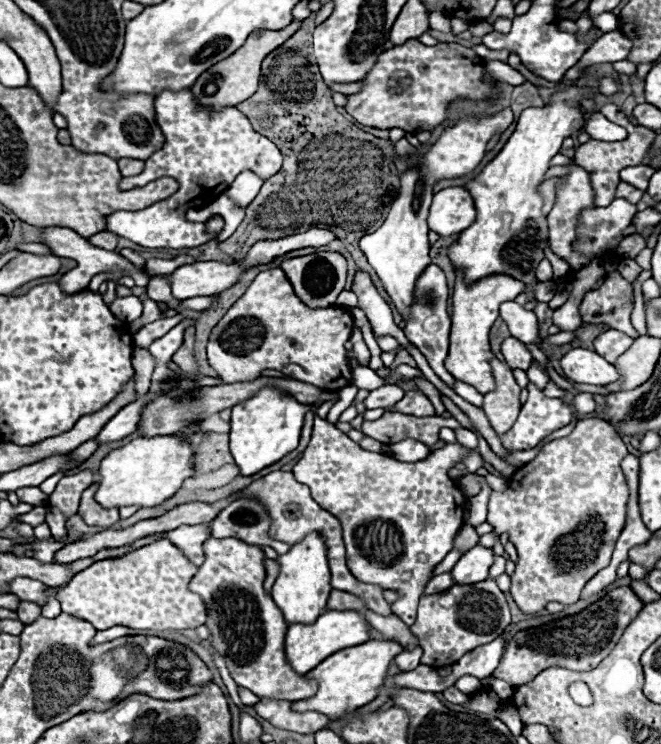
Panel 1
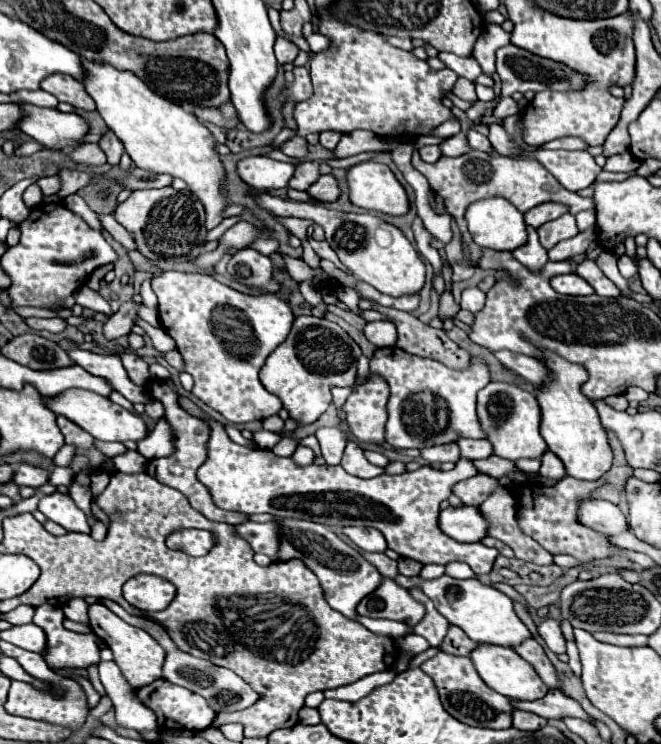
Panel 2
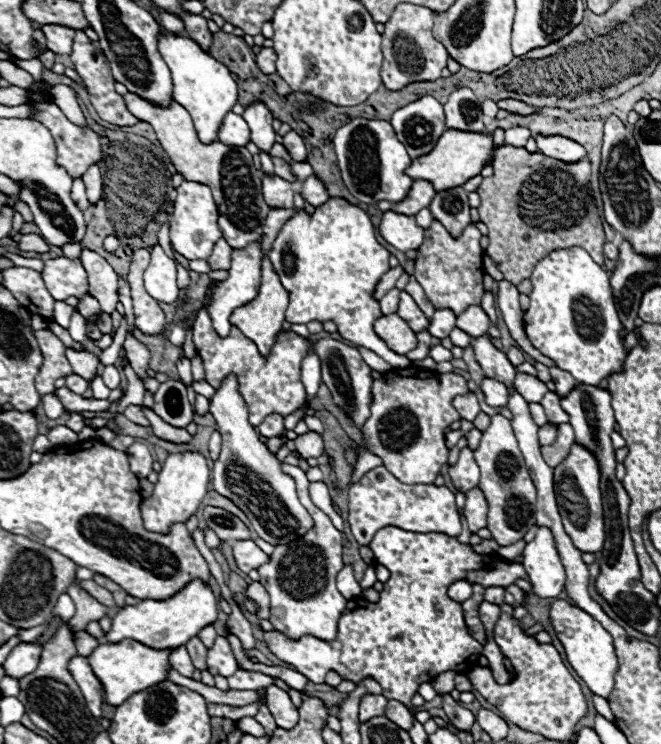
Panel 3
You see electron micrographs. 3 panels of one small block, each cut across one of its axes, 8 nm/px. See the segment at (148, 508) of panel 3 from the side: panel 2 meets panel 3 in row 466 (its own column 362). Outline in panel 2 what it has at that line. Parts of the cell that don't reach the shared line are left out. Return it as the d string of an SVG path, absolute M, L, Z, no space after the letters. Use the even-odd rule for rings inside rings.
M360 162L348 170L346 184L348 198L358 208L390 216L408 212L408 196L386 164Z

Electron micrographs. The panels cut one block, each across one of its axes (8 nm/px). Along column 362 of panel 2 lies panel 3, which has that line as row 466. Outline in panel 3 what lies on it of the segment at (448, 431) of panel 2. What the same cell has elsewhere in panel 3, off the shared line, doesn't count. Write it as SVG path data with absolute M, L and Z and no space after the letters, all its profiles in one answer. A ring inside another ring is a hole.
M372 468L362 476L360 482L352 484L348 490L348 524L360 546L368 546L374 534L386 526L398 526L410 532L444 532L458 536L462 530L454 492L448 486L434 484L404 484L396 480L386 468Z

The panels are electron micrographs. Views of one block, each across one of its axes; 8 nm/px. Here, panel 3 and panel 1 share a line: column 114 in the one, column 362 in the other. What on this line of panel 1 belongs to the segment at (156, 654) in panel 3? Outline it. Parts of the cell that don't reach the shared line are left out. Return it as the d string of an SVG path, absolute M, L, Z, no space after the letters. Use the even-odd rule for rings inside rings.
M368 640L364 644L338 650L336 654L332 654L330 658L326 658L324 662L320 662L314 670L306 674L308 678L314 678L320 684L318 694L304 702L292 702L292 708L298 712L314 710L332 720L332 718L342 716L346 710L354 710L372 702L386 684L386 676L388 676L388 668L392 660L402 650L404 648L398 642L390 642L390 640Z

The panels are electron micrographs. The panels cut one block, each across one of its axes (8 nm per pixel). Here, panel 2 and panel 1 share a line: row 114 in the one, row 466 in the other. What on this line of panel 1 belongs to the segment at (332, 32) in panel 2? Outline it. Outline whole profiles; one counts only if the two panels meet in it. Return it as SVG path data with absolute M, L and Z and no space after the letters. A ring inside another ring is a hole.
M316 416L312 440L292 470L296 480L310 488L312 498L340 520L346 544L346 562L354 578L364 584L378 584L382 590L398 592L398 600L392 604L392 610L408 626L416 620L416 608L424 594L424 586L434 576L434 568L454 548L454 538L464 524L464 494L448 478L448 468L462 462L464 456L466 448L454 442L430 452L422 462L398 462L386 454L362 450L334 424Z

